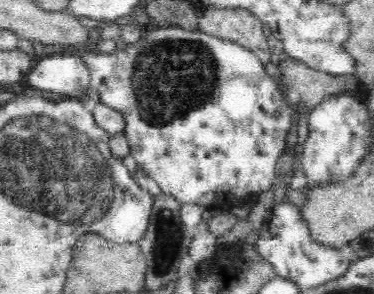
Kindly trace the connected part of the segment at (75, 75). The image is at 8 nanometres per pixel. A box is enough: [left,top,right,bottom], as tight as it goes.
[27,54,90,99]

